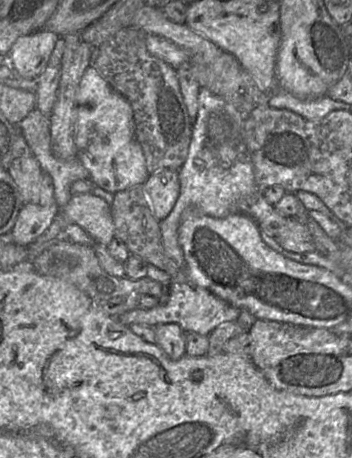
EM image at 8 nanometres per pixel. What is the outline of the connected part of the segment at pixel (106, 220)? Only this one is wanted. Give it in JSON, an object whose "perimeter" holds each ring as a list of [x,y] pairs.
{"perimeter":[[[93,193],[73,195],[50,227],[33,242],[26,245],[27,259],[34,258],[63,236],[67,223],[75,223],[83,228],[94,242],[106,245],[114,238],[114,224],[109,205],[103,198]]]}

